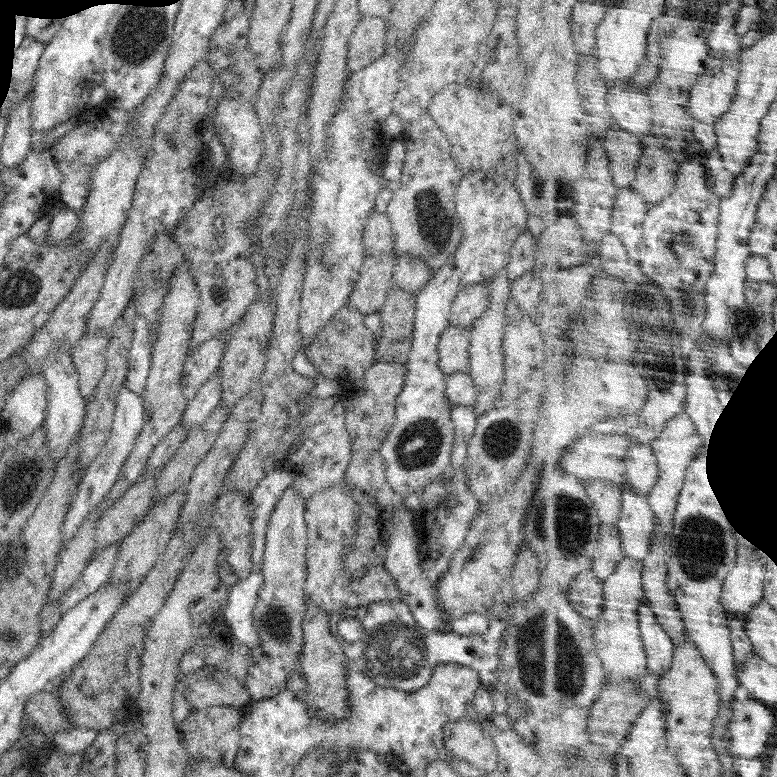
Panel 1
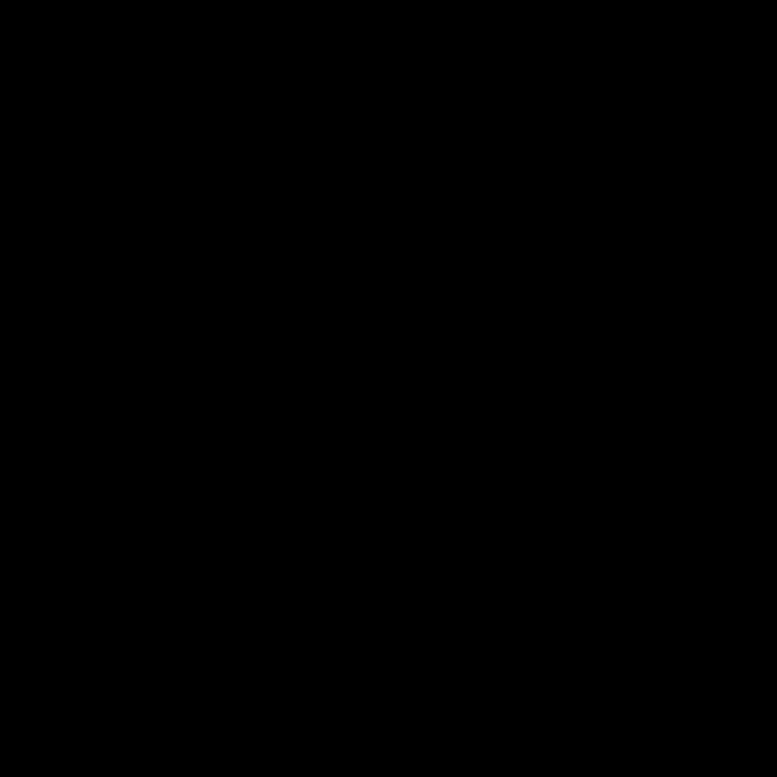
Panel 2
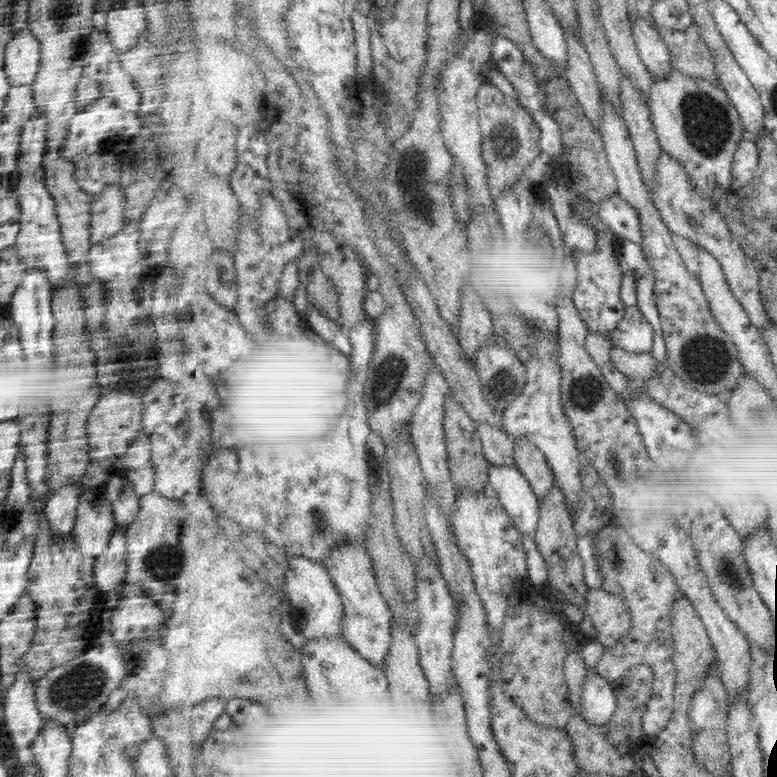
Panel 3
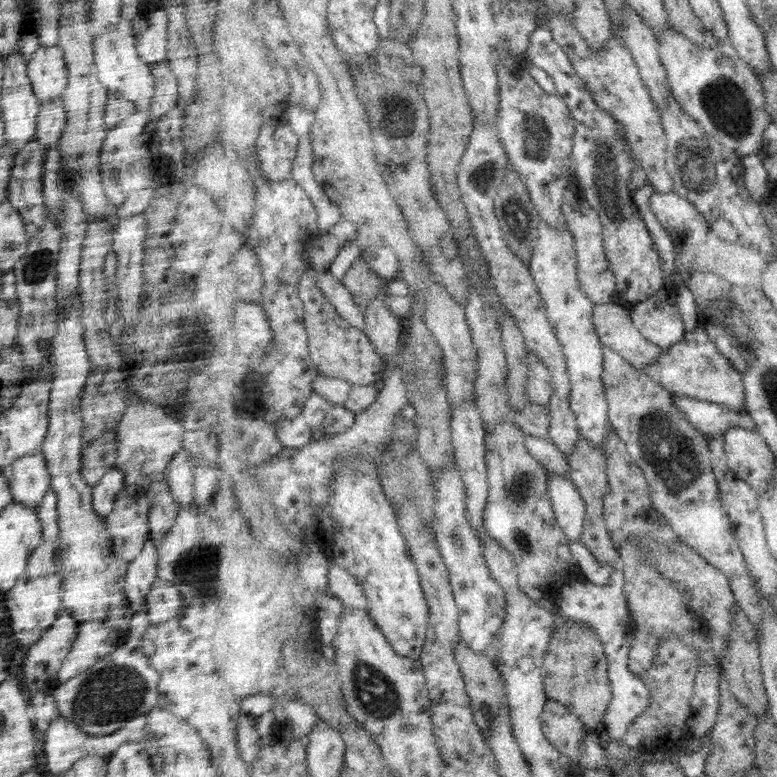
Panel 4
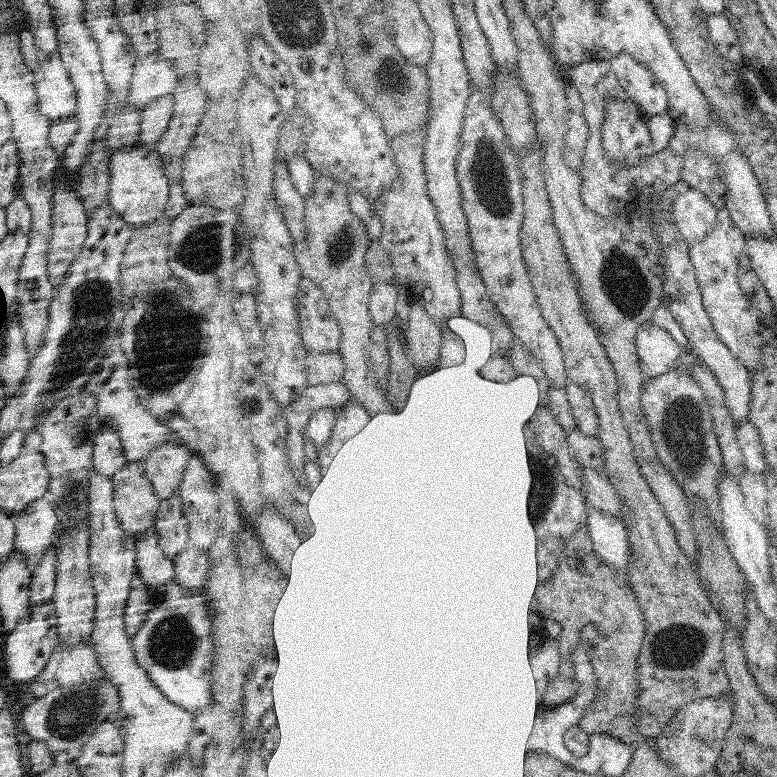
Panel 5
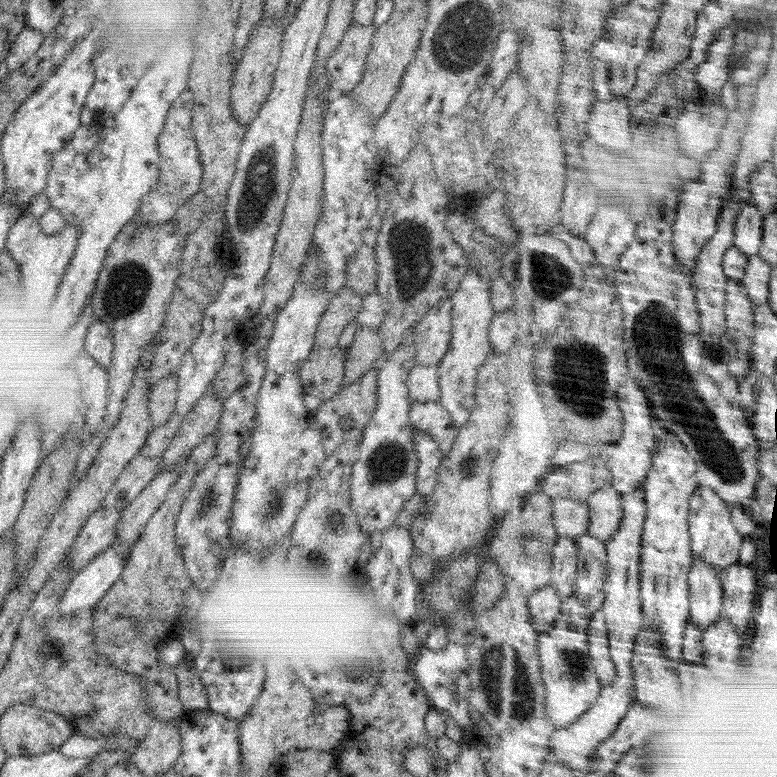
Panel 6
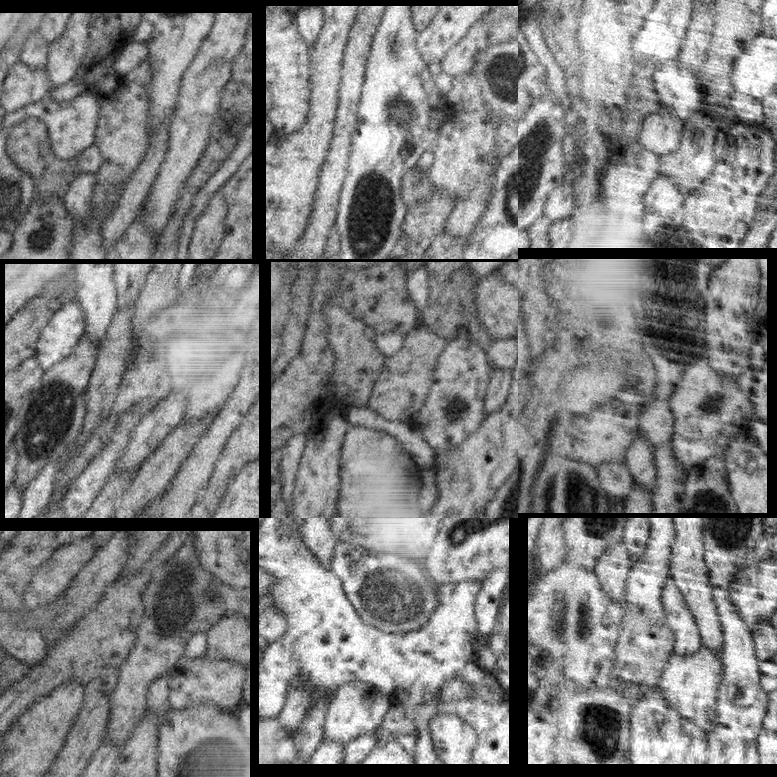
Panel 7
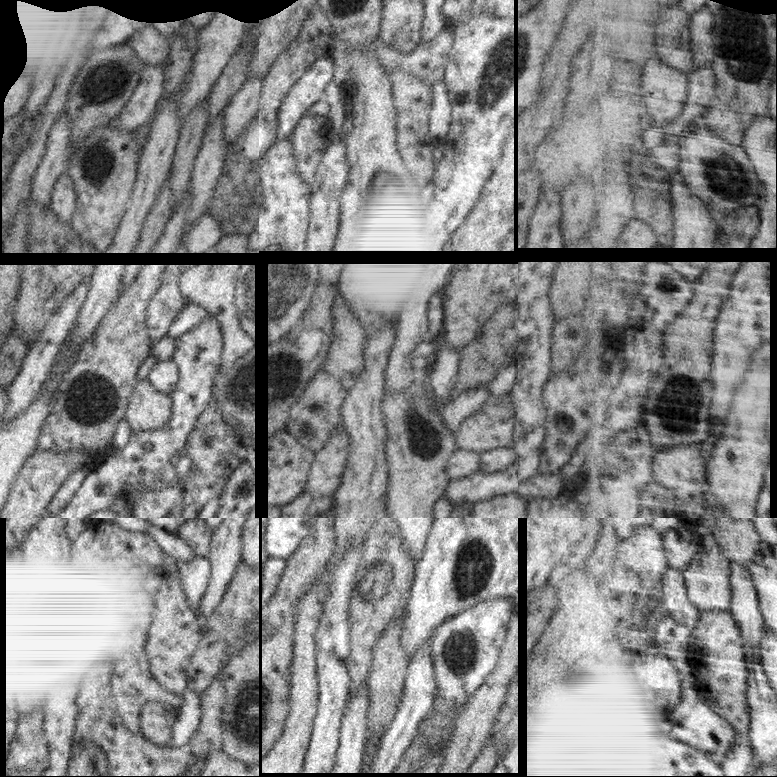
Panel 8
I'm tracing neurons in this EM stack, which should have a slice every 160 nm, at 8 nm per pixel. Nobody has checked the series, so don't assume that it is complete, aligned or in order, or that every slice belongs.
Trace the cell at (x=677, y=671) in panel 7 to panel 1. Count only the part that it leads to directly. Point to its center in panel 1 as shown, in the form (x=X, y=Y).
(x=693, y=696)

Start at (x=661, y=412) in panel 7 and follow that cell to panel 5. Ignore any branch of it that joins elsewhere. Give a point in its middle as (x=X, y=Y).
(x=132, y=503)

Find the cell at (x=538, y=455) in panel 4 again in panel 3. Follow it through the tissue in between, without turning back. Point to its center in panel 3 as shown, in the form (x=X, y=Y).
(x=497, y=447)

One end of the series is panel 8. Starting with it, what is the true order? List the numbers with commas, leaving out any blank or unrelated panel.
8, 3, 4, 5, 6, 1, 7

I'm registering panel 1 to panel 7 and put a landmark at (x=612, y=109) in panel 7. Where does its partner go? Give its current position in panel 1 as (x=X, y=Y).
(x=568, y=148)

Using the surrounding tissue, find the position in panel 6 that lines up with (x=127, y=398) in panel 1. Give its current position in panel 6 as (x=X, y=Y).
(x=96, y=406)

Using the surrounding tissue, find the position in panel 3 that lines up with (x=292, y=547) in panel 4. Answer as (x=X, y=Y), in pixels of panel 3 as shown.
(x=257, y=546)

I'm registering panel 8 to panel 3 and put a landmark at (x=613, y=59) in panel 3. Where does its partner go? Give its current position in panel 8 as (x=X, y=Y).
(x=194, y=91)

